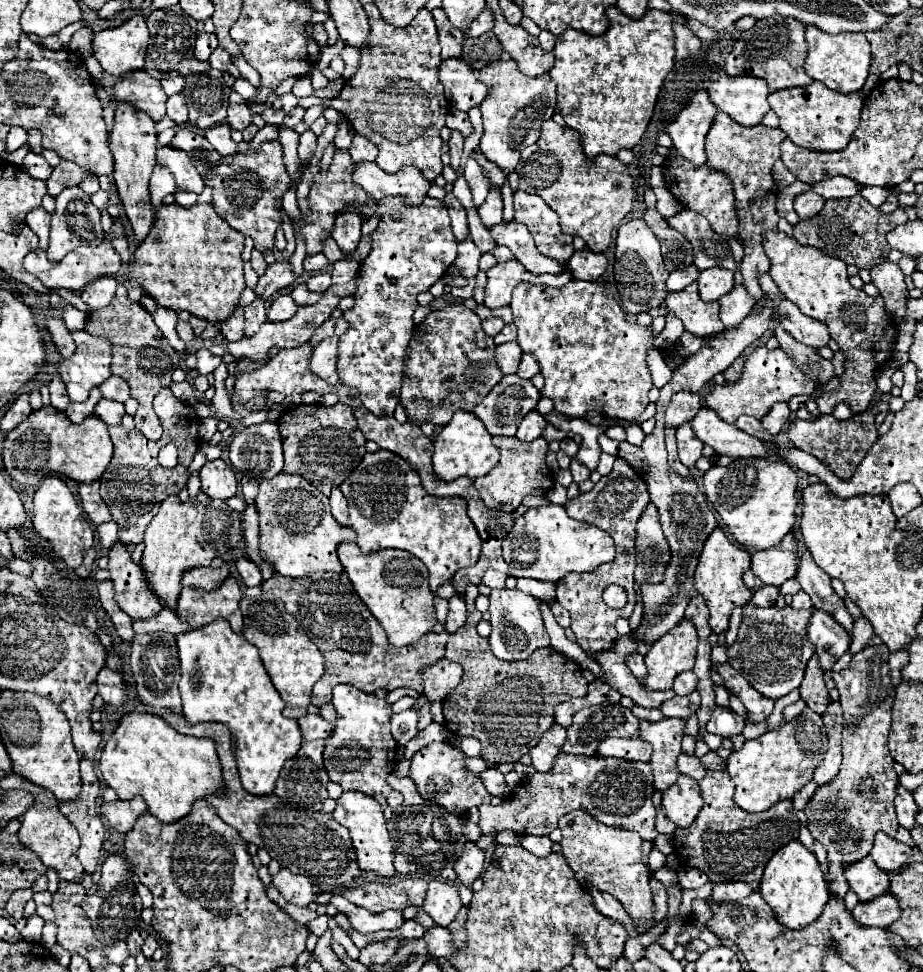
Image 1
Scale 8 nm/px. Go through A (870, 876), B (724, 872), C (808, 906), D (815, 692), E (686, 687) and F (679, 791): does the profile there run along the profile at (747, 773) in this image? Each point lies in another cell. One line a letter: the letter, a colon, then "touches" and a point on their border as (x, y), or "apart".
A: apart
B: touches (745, 810)
C: apart
D: touches (813, 710)
E: apart
F: apart

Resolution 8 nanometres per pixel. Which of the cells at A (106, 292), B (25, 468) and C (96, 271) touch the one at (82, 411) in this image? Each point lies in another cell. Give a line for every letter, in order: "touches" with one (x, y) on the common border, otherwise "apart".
A: apart
B: touches (73, 422)
C: apart

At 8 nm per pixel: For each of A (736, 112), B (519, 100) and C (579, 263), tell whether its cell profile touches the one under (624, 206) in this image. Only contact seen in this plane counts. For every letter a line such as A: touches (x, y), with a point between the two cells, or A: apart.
A: apart
B: touches (532, 143)
C: touches (594, 251)

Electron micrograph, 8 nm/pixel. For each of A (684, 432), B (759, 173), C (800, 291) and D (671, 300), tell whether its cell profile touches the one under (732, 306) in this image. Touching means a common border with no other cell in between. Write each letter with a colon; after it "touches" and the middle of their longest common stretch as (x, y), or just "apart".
A: apart
B: touches (750, 293)
C: apart
D: touches (719, 316)

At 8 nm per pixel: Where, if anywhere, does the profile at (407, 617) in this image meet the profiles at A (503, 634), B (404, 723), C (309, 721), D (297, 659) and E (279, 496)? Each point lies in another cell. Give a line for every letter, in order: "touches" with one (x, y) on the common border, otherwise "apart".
A: apart
B: apart
C: apart
D: apart
E: touches (337, 554)

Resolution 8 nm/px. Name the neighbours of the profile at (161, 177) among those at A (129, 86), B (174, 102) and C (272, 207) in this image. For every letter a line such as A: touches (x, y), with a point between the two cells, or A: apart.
A: apart
B: apart
C: apart

